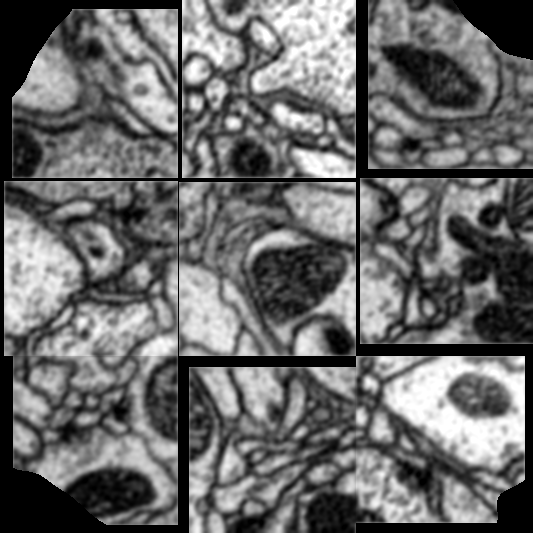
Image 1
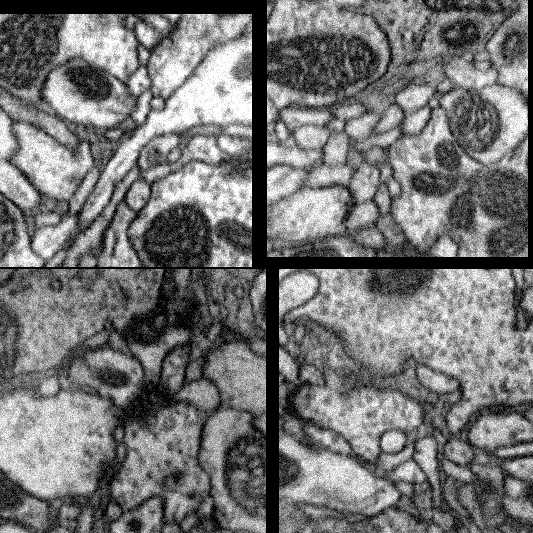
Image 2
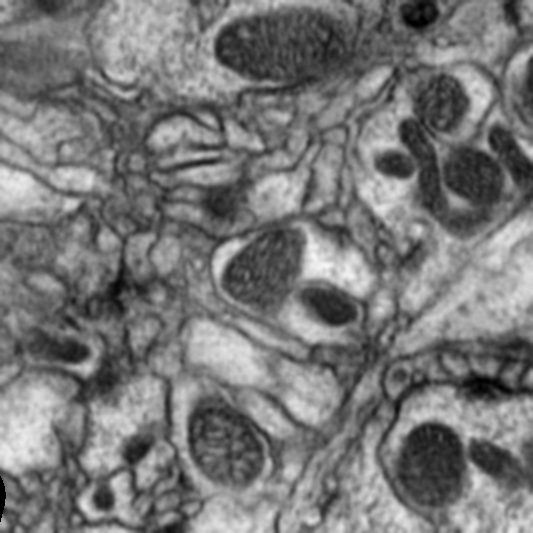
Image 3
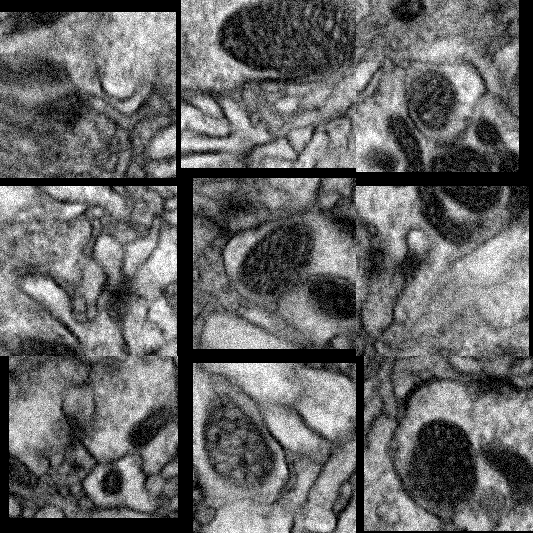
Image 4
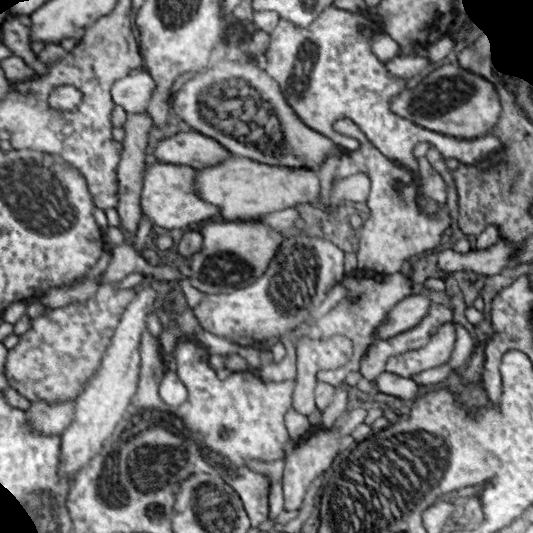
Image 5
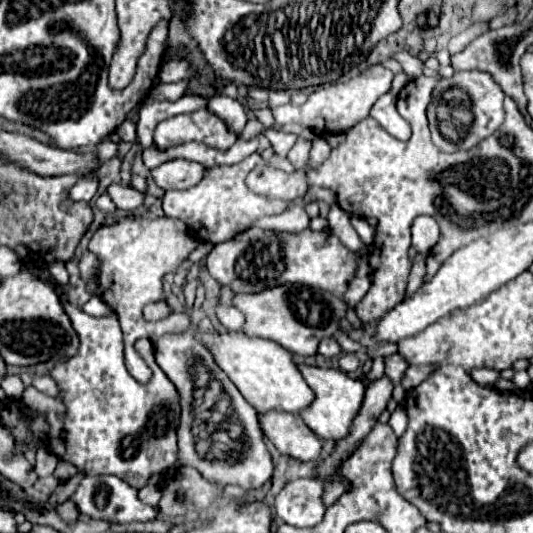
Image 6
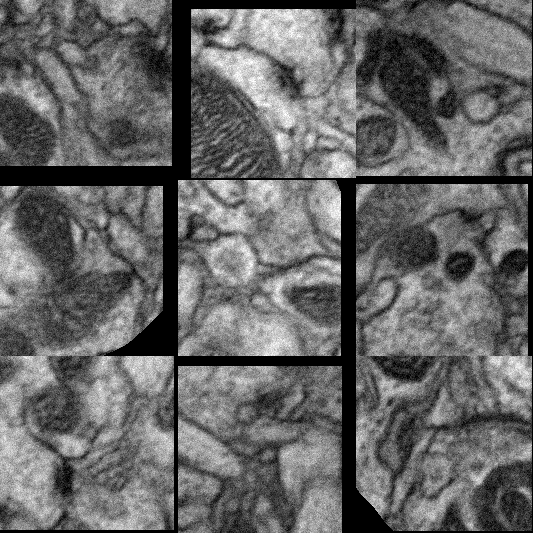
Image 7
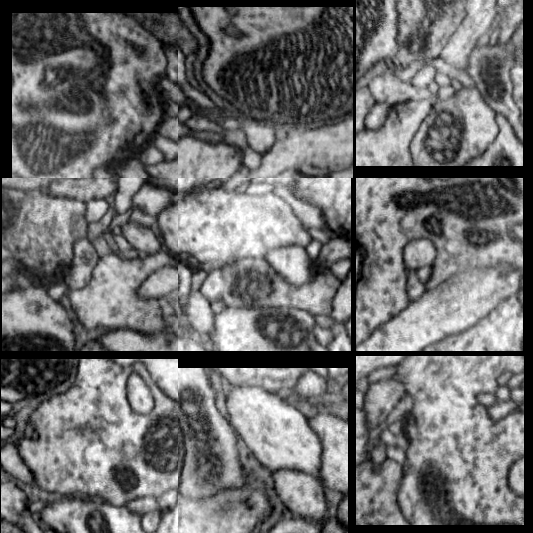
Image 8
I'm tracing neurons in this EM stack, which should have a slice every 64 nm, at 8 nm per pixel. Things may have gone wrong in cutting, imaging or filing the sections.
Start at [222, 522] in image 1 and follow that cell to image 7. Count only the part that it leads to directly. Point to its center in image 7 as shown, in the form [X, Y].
[231, 260]

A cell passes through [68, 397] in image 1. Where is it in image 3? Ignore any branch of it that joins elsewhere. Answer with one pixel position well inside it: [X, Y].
[143, 503]

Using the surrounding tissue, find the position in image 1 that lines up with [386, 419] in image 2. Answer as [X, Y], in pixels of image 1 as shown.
[200, 45]

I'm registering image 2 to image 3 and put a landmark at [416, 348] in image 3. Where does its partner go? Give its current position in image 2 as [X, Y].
[172, 127]

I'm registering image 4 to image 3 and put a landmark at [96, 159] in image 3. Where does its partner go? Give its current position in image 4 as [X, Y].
[94, 170]

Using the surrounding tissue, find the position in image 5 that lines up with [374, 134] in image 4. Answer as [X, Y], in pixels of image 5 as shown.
[252, 451]

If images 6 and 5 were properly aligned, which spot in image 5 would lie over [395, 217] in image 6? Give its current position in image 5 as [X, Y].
[205, 389]

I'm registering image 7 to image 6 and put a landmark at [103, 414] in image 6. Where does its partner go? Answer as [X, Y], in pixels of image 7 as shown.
[443, 300]

